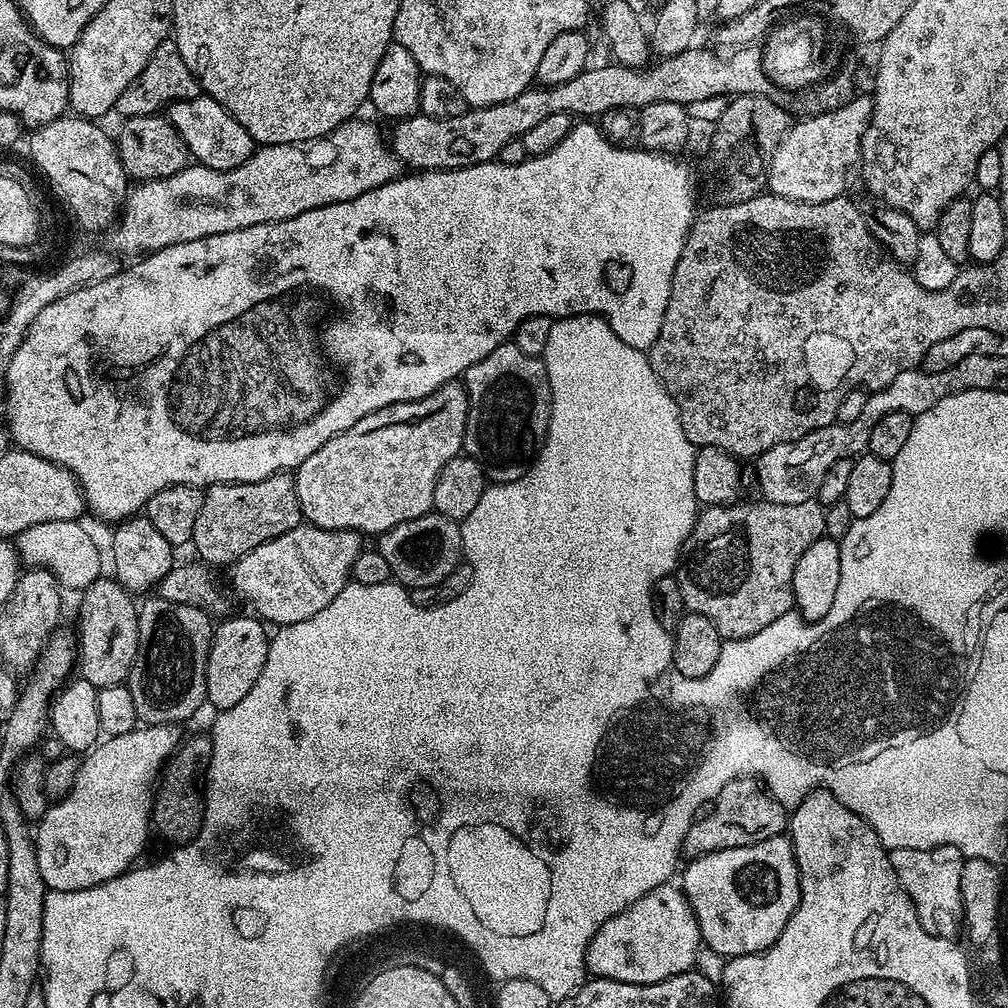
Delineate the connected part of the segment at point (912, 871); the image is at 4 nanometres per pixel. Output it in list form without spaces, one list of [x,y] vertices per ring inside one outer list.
[[[938,846],[937,848],[893,848],[888,852],[888,861],[914,910],[918,914],[918,922],[930,934],[935,936],[955,937],[956,931],[962,928],[966,920],[964,910],[964,895],[962,894],[962,884],[960,883],[960,871],[964,865],[965,856],[958,850],[958,846]]]

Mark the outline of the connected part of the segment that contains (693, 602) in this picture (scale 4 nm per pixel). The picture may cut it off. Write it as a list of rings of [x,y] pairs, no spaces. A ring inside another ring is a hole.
[[[817,499],[797,504],[740,503],[708,506],[697,515],[696,525],[680,553],[680,563],[674,575],[682,586],[687,611],[710,618],[721,637],[747,641],[755,638],[758,630],[766,630],[770,622],[782,618],[782,614],[793,611],[794,566],[798,566],[798,558],[802,558],[806,546],[824,535],[825,505]]]

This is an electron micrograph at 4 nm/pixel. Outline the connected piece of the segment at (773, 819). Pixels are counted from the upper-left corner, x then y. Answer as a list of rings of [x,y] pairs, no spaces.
[[[743,776],[727,784],[718,793],[711,808],[709,816],[701,815],[693,820],[684,839],[682,852],[685,857],[695,858],[718,850],[754,846],[758,842],[766,842],[766,838],[781,835],[790,824],[786,809],[768,793],[761,781],[751,776]]]

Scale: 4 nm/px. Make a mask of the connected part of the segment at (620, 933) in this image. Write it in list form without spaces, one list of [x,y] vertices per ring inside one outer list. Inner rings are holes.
[[[669,882],[650,890],[650,894],[642,894],[638,902],[634,902],[629,908],[623,908],[618,915],[611,916],[598,929],[588,943],[588,953],[584,959],[593,977],[631,984],[657,984],[666,978],[674,978],[696,968],[696,956],[702,951],[700,927],[690,902],[683,891],[674,885],[675,883]]]

